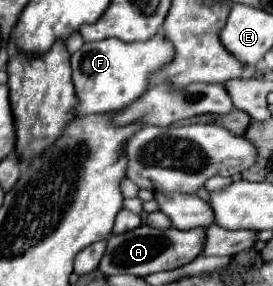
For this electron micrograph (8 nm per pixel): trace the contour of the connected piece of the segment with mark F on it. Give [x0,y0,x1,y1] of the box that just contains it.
[71,35,173,115]

